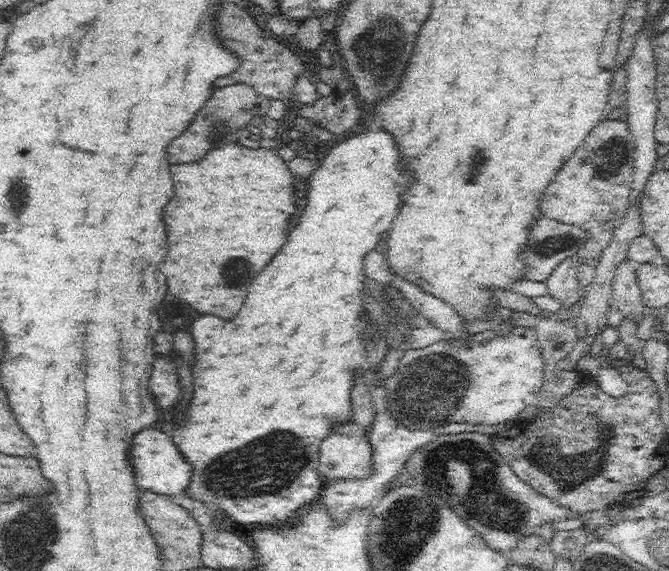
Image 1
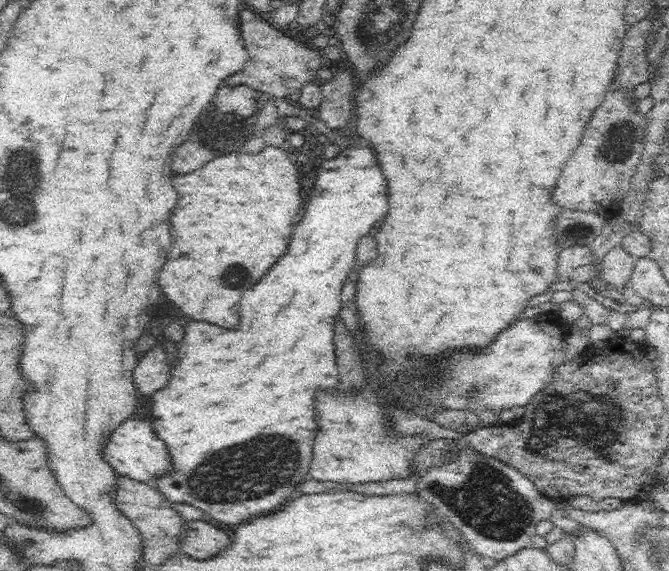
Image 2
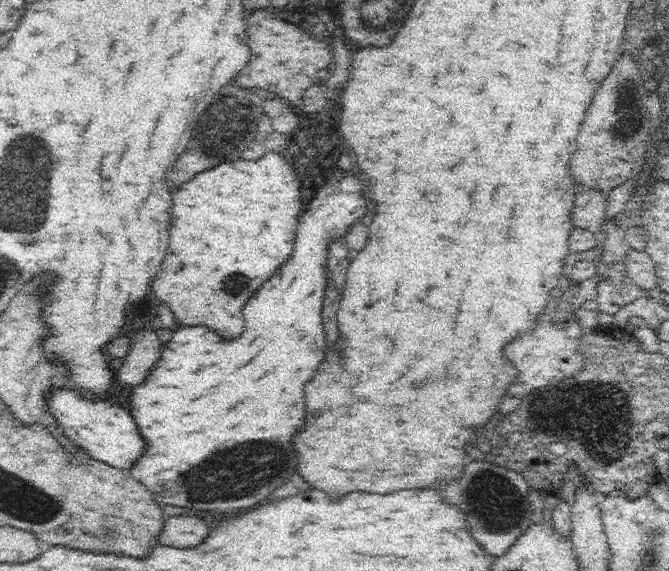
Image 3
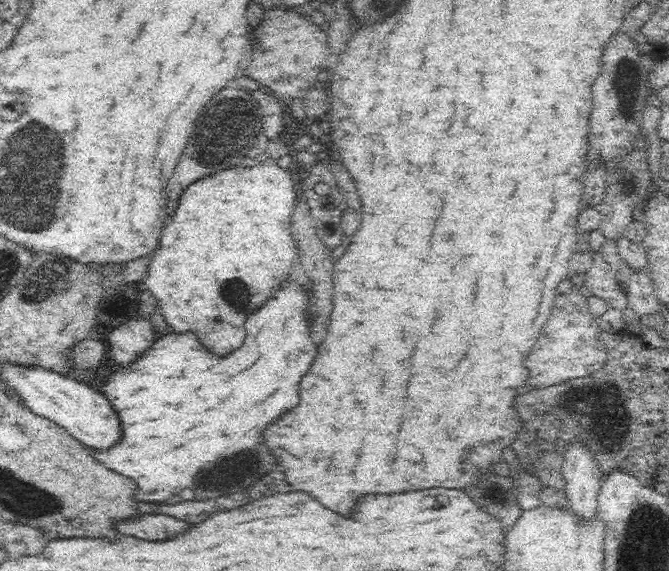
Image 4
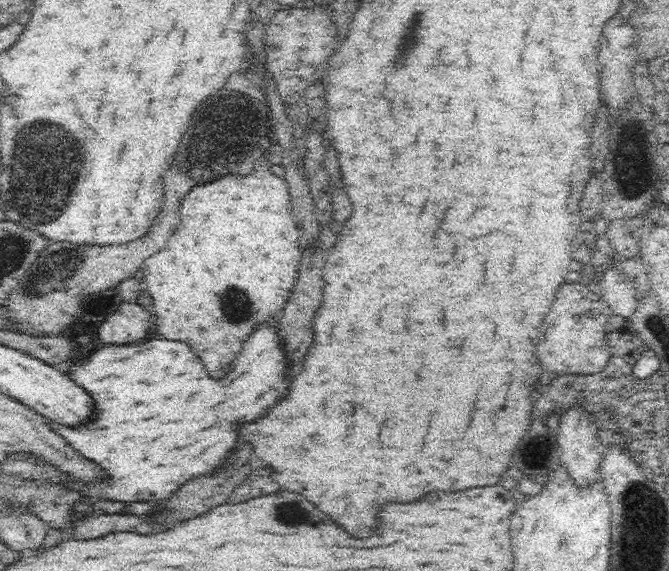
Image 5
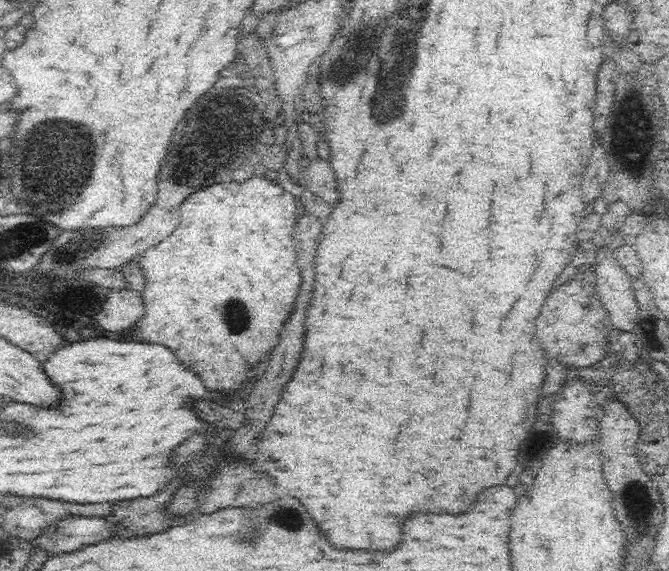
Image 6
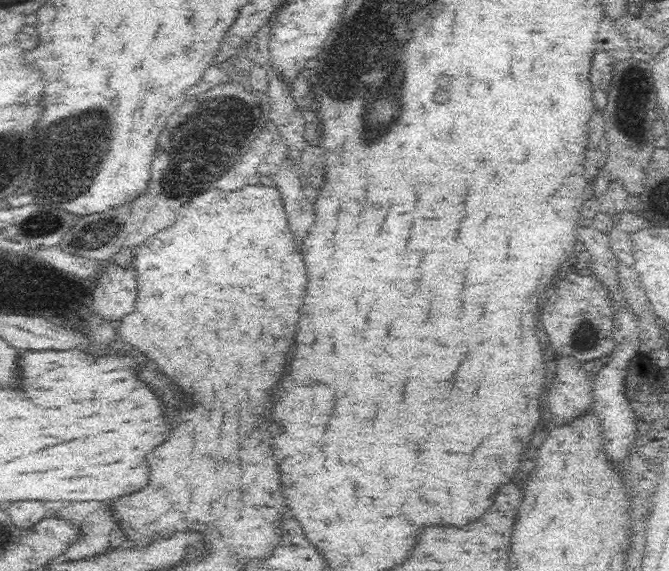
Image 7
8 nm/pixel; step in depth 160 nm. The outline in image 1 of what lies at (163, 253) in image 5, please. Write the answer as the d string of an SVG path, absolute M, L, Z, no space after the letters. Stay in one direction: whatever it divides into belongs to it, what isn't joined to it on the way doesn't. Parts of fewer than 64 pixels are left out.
M228 144L210 152L200 164L170 166L176 186L176 198L166 210L168 228L168 256L160 264L166 276L168 290L190 304L200 314L214 314L232 320L240 310L250 282L270 264L270 260L286 244L290 220L296 210L295 174L289 163L278 154L278 148L250 151L239 144Z

